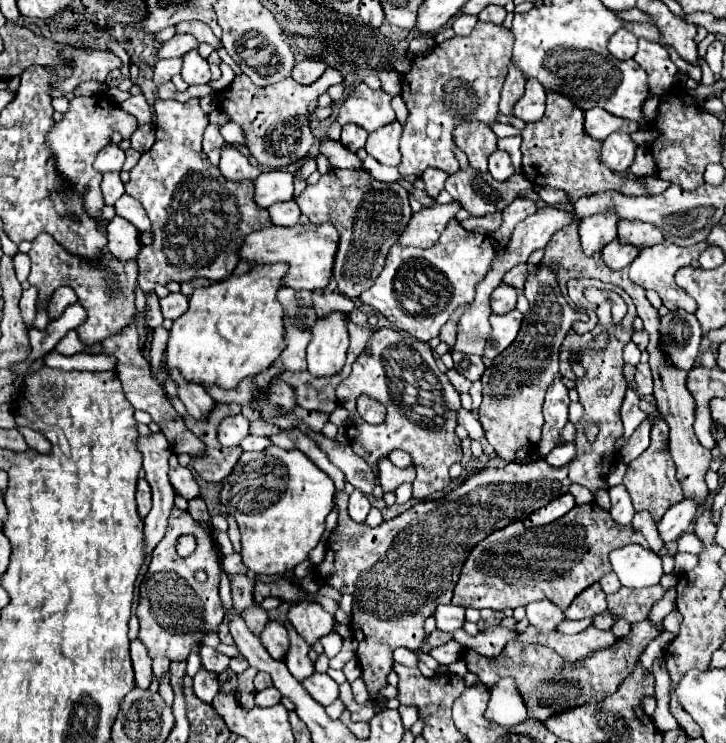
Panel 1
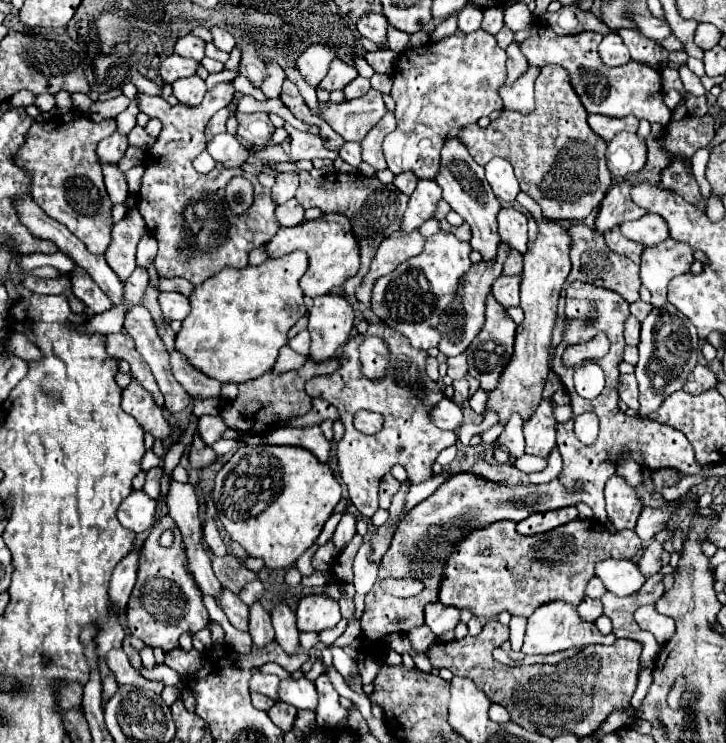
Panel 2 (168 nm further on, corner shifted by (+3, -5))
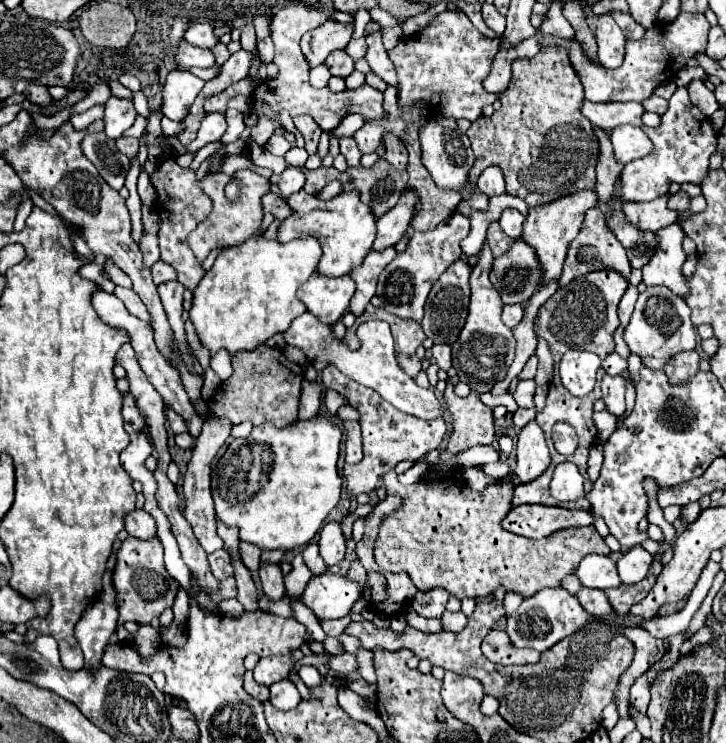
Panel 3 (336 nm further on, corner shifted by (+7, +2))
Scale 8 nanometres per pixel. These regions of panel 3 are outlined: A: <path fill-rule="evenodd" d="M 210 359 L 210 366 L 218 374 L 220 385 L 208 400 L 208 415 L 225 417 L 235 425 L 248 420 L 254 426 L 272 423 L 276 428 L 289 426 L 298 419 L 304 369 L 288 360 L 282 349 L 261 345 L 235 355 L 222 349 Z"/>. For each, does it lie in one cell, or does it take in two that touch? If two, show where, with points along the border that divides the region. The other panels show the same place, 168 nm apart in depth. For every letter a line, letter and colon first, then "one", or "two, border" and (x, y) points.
A: two, border (232, 355), (232, 372), (226, 379), (220, 381)

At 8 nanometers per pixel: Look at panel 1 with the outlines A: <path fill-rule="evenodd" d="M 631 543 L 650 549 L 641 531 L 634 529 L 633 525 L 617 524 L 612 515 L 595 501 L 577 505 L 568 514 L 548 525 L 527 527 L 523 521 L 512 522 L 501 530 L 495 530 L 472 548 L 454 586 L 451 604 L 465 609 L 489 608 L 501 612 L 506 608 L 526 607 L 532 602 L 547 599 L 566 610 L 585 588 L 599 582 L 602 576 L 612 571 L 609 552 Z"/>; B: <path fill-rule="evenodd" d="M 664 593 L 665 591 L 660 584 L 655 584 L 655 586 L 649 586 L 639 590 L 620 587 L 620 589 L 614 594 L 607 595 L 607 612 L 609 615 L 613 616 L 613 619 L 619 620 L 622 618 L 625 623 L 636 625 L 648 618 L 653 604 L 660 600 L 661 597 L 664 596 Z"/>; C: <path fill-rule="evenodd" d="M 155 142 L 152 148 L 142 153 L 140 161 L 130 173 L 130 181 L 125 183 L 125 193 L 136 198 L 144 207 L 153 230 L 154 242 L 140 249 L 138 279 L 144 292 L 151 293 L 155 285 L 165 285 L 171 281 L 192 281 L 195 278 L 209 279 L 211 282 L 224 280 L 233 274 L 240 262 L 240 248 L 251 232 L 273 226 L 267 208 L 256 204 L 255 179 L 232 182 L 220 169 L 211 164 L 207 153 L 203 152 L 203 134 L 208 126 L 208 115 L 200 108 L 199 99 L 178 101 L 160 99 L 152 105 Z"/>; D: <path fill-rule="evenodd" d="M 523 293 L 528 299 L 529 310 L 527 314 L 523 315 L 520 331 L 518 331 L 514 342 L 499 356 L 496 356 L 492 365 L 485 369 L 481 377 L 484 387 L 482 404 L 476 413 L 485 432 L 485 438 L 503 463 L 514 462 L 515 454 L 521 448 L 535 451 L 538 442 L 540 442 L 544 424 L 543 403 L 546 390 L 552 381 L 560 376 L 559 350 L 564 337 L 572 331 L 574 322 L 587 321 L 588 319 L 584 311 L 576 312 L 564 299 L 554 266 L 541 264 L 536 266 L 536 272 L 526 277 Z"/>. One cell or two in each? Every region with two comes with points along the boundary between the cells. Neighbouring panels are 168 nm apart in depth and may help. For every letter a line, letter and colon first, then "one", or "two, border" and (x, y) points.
A: one
B: one
C: one
D: one

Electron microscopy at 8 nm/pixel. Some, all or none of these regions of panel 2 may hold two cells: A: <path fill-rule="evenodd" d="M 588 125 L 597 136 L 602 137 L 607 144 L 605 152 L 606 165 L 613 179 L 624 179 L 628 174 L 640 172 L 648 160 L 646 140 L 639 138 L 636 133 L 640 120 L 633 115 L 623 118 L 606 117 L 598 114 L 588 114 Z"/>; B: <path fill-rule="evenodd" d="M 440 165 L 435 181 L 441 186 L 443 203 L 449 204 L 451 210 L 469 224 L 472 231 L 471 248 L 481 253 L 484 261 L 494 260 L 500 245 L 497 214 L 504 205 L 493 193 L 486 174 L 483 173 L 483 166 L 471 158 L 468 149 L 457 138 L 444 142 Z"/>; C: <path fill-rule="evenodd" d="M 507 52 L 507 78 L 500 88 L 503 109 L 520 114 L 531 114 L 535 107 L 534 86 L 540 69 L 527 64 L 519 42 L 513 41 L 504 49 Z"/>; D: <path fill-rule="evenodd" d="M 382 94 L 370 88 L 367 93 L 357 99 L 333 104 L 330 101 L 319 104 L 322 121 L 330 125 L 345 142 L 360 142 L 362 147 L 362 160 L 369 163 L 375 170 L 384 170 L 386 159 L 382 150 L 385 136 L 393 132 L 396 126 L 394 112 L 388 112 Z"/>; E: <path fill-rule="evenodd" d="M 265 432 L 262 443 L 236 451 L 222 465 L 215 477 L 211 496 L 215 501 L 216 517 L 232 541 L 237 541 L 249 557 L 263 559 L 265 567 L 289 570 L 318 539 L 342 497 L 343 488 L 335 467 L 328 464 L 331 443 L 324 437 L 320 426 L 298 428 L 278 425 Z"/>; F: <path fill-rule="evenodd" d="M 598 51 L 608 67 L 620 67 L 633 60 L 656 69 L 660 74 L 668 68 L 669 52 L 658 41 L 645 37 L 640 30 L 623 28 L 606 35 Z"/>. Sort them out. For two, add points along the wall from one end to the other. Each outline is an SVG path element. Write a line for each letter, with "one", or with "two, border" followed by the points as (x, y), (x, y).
A: two, border (635, 134), (623, 130), (607, 141)
B: one
C: two, border (530, 66), (511, 84), (504, 85)
D: two, border (387, 111), (372, 127), (360, 142)
E: two, border (262, 442), (272, 445), (288, 444), (307, 448), (321, 462), (327, 462)
F: two, border (615, 32), (620, 36), (631, 59)

